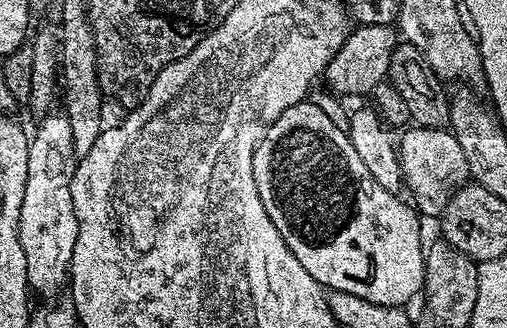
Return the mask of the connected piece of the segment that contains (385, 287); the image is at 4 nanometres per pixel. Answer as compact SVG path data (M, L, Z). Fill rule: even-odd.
M305 99L297 106L289 106L281 118L271 123L253 154L253 182L257 182L265 214L273 218L273 226L285 238L285 246L297 254L297 262L324 289L355 294L381 306L407 306L415 295L423 292L425 245L419 234L419 219L398 200L396 193L373 182L373 174L357 158L357 150L353 150L346 131L335 125L334 118L321 105L311 103Z

